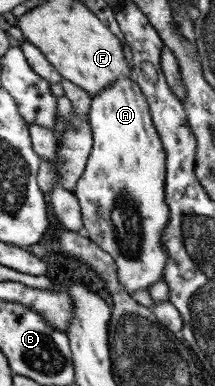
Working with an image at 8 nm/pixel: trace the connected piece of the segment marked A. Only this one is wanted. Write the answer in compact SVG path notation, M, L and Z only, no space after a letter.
M120 77L91 97L87 121L93 138L92 146L71 193L80 210L83 235L114 260L118 280L129 295L135 290L147 290L154 281L162 279L168 259L161 239L169 220L163 188L166 155L154 128L146 97L137 83L134 77Z

